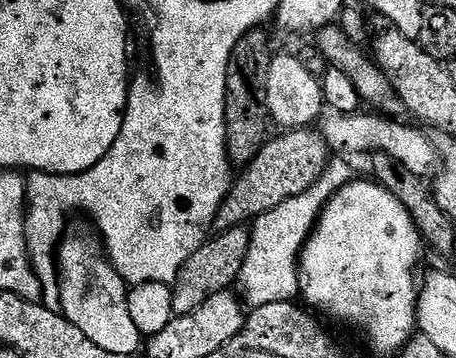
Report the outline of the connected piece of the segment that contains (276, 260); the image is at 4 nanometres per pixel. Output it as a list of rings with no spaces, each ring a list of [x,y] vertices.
[[[329,160],[323,175],[318,179],[318,183],[314,183],[314,187],[310,187],[310,191],[302,191],[302,195],[294,199],[286,199],[286,203],[274,207],[274,211],[266,211],[266,215],[251,222],[252,238],[246,251],[246,263],[242,263],[238,289],[243,300],[252,309],[262,307],[266,303],[292,301],[295,293],[297,296],[301,292],[300,252],[312,236],[326,203],[354,177],[351,167],[344,161],[347,160]]]

